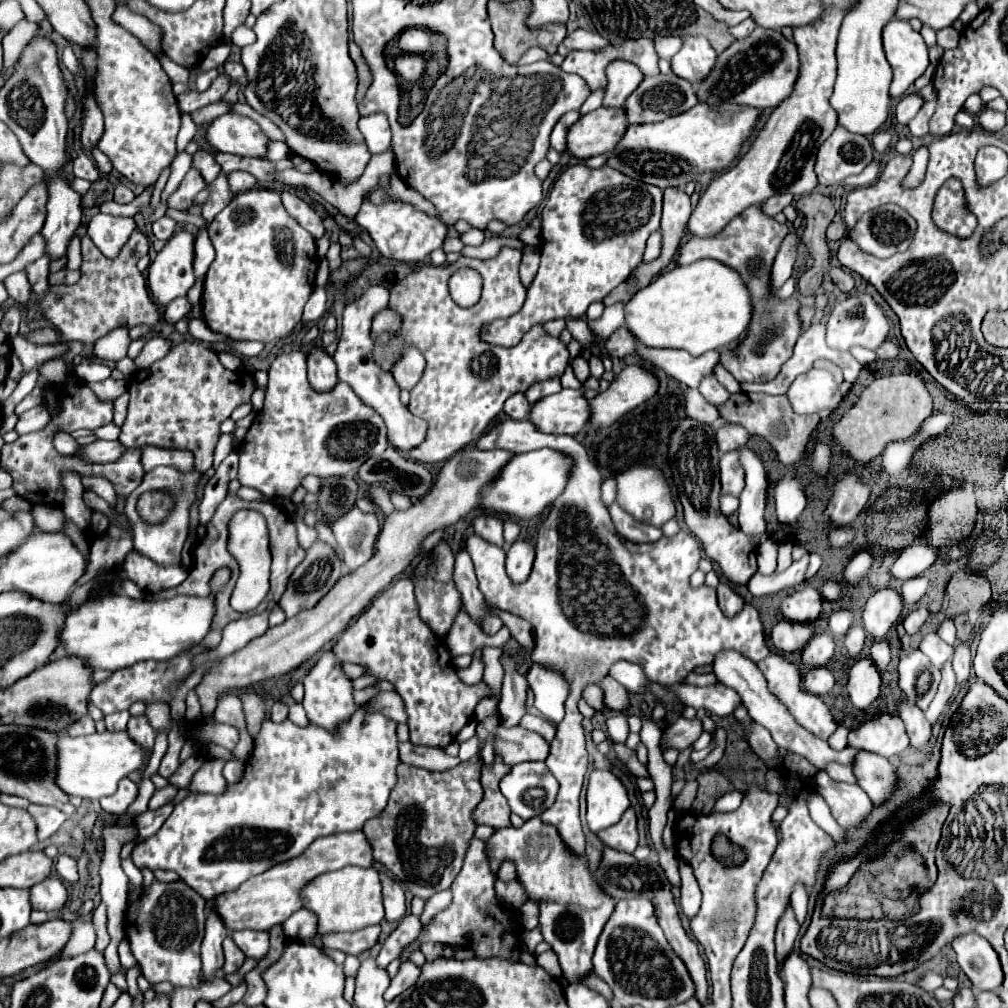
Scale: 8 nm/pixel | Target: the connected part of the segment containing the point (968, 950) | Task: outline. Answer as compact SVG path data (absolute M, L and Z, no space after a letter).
M969 933L957 937L953 941L953 949L957 953L959 967L965 971L975 989L997 991L1003 979L1003 971L989 941L985 941L977 933Z

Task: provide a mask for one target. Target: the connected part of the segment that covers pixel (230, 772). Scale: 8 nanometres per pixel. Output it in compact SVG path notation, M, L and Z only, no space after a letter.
M227 761L225 767L223 767L223 777L227 779L227 783L237 783L237 779L243 777L243 769L245 769L245 763Z

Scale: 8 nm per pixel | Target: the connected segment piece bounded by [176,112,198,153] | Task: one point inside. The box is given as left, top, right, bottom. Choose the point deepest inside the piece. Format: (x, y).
(188, 128)

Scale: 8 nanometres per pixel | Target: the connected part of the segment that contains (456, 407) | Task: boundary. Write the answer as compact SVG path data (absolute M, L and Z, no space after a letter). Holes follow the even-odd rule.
M501 247L499 255L493 259L471 259L461 257L453 265L443 267L421 267L403 281L397 281L390 289L389 307L401 311L405 323L397 337L387 347L375 345L377 363L391 373L393 363L405 341L411 341L421 349L427 359L425 373L421 381L411 389L409 411L415 417L427 421L427 435L419 447L409 451L409 459L421 463L437 463L449 459L455 451L477 441L495 415L503 409L503 403L515 395L525 393L531 385L561 377L567 367L569 351L567 347L551 337L543 323L537 323L523 335L523 343L515 347L495 347L479 339L481 325L491 319L511 317L521 311L523 283L519 279L521 251L511 247ZM461 267L475 267L483 277L483 295L475 307L463 309L449 295L449 277Z

